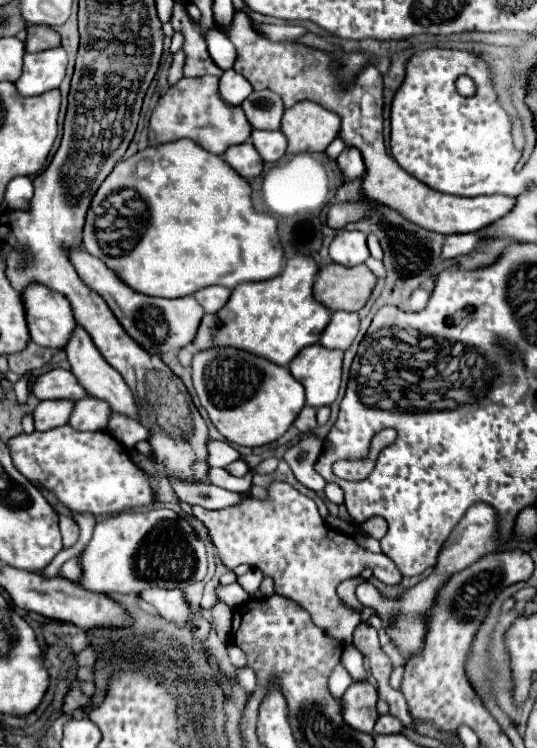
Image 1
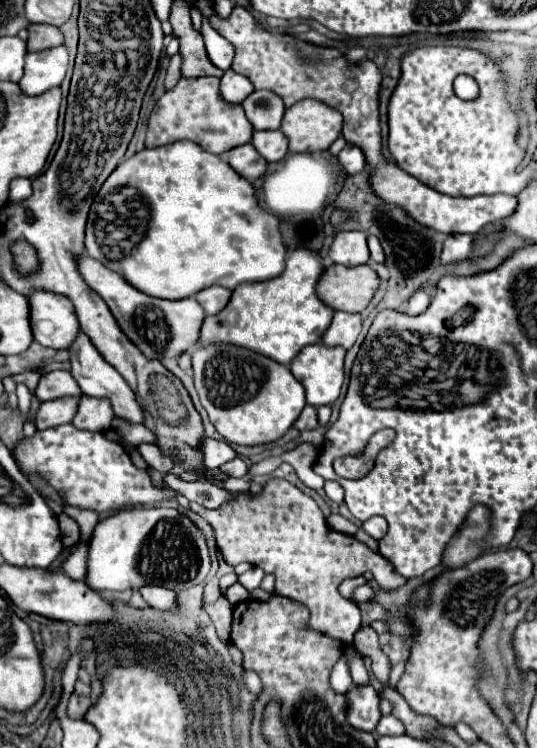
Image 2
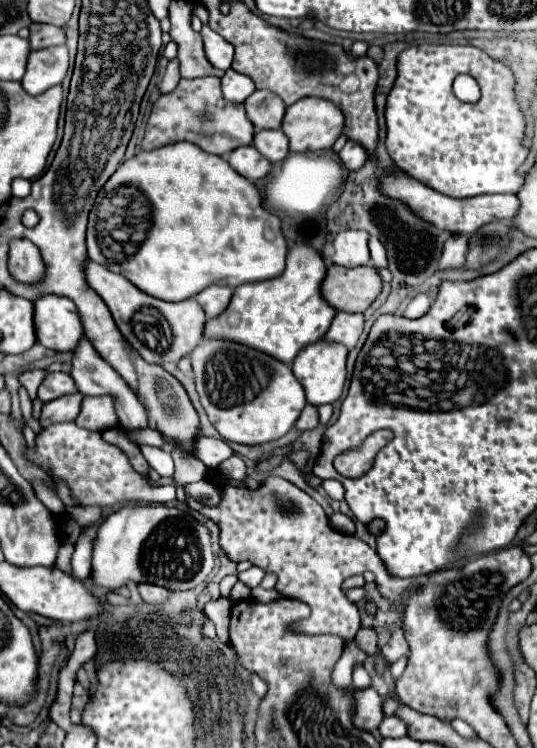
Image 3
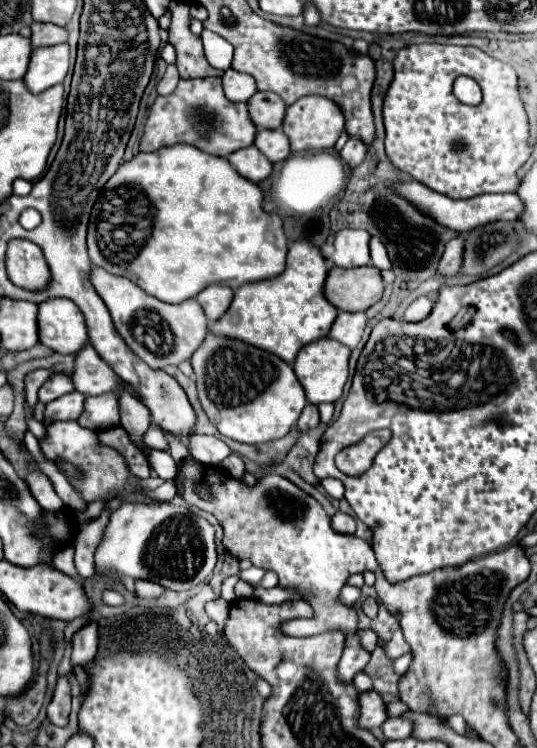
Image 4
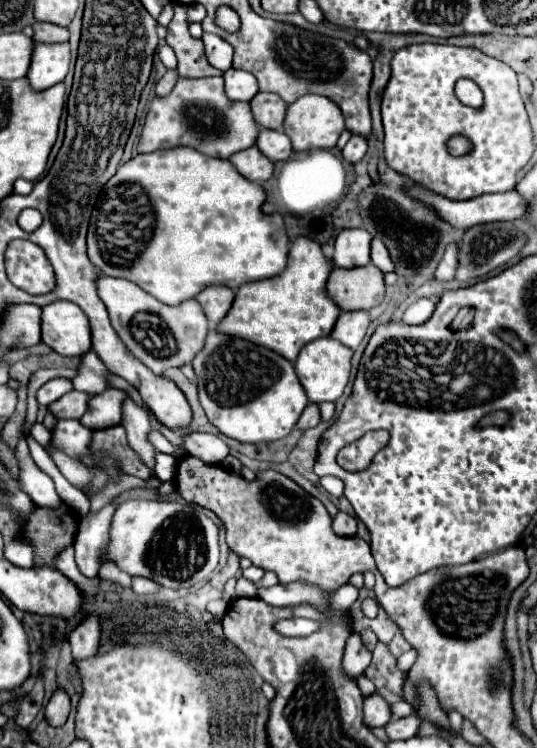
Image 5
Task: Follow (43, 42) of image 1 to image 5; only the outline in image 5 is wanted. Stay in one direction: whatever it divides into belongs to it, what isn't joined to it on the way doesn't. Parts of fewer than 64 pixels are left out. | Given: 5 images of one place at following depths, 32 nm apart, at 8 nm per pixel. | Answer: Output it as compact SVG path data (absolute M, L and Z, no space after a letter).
M36 22L34 26L34 42L66 42L70 32L68 28L60 28L54 24L46 24L46 22Z

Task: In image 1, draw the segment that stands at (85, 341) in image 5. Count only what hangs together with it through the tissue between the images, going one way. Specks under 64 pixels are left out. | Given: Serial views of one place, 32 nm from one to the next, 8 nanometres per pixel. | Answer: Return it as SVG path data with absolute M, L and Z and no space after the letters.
M30 284L28 290L22 292L22 298L24 298L24 306L26 306L26 316L28 316L30 338L40 346L64 348L76 328L76 320L72 316L72 306L70 306L68 298L52 292L50 288L46 288L42 284Z

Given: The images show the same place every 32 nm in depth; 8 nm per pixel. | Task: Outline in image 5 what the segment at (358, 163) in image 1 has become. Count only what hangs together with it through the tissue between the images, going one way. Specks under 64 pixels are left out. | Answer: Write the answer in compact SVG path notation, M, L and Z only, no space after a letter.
M354 134L354 136L348 140L348 144L344 146L342 156L344 156L344 160L348 160L350 164L358 164L358 162L364 158L366 148L368 148L366 138L360 136L360 134Z

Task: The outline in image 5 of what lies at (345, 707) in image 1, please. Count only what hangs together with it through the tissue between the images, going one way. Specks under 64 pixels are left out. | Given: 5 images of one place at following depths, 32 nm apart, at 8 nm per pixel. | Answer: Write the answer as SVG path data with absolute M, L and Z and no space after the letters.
M372 694L364 698L364 724L366 726L370 728L384 726L388 724L388 720L392 720L390 704L380 694Z

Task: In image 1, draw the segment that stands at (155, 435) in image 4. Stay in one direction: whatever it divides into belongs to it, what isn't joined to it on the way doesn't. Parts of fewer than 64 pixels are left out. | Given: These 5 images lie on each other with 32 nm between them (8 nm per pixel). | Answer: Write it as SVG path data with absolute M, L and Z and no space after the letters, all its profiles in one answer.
M112 414L110 422L108 422L108 430L116 436L116 440L120 440L126 448L134 448L140 440L150 440L150 432L148 428L144 428L140 422L122 416L122 414Z

